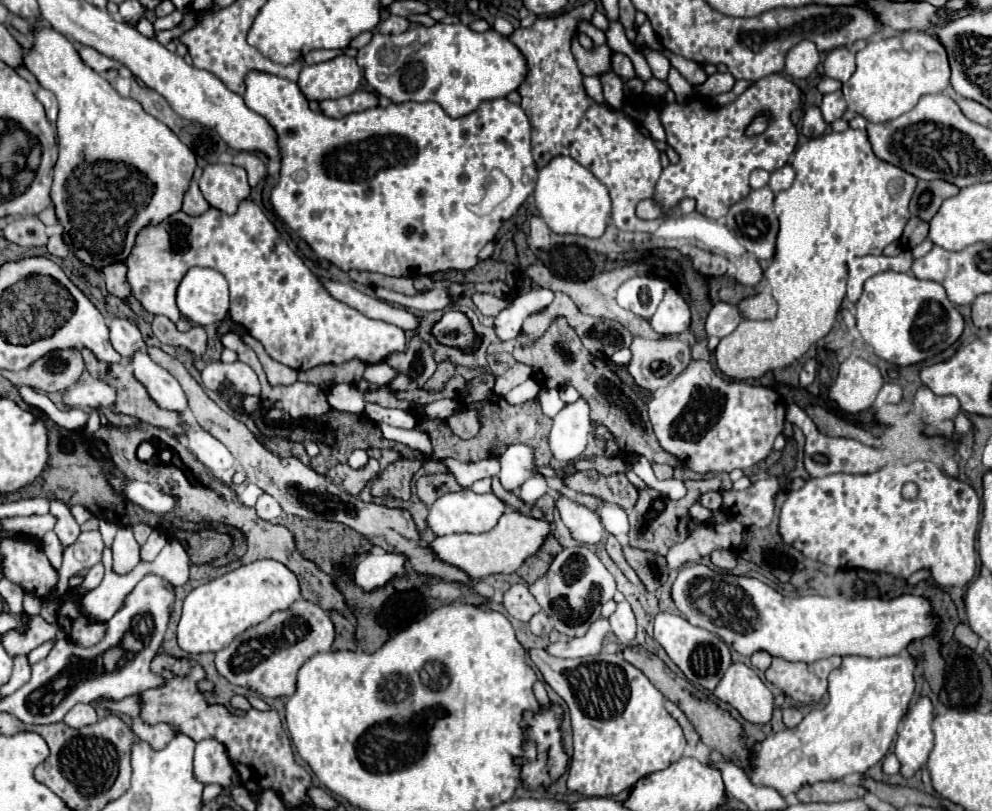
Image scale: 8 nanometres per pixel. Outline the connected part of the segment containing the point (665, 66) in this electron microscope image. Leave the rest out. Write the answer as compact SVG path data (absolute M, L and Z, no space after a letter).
M647 48L643 50L643 54L645 54L645 58L647 58L649 66L651 66L653 76L659 78L659 80L667 80L667 74L669 74L669 68L671 68L669 60L663 54L653 52L653 50L647 50Z

